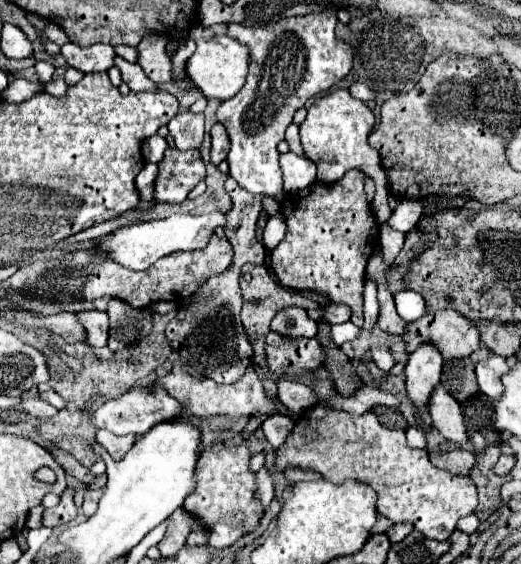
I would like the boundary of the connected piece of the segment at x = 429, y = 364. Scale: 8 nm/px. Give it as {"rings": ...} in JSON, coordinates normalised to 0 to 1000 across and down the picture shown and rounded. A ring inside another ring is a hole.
{"rings":[[[812,606],[797,624],[785,628],[785,642],[777,649],[777,670],[785,709],[797,720],[820,720],[827,688],[843,681],[846,652],[850,652],[850,631],[827,606]]]}

